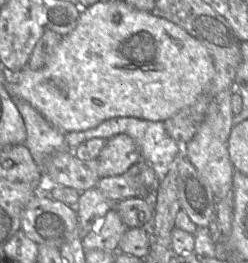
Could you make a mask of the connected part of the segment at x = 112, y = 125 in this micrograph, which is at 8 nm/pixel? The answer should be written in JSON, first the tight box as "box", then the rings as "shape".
{"box":[65,117,187,182],"shape":[[[118,117],[102,122],[100,125],[85,131],[65,133],[65,139],[71,149],[75,149],[81,143],[93,138],[110,139],[118,134],[126,134],[137,145],[141,160],[147,162],[157,173],[160,182],[168,173],[171,163],[179,156],[185,155],[187,143],[176,141],[166,132],[161,121],[148,121],[133,117]]]}

